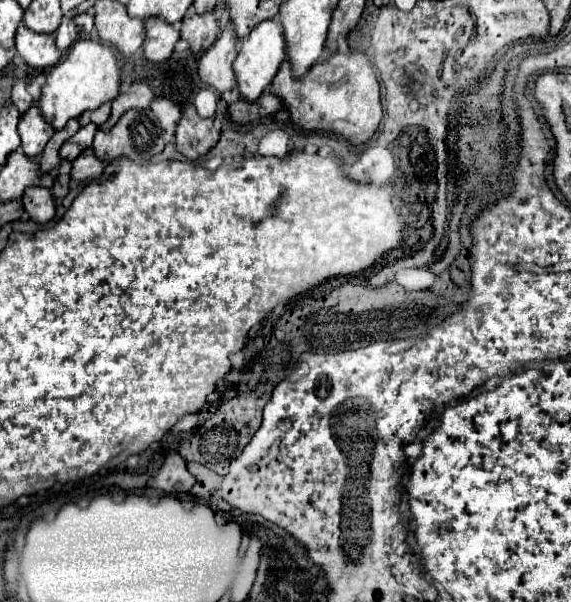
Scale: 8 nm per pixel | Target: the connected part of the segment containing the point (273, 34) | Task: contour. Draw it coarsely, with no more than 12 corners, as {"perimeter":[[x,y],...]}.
{"perimeter":[[277,20],[241,40],[233,62],[239,94],[255,102],[285,60]]}

